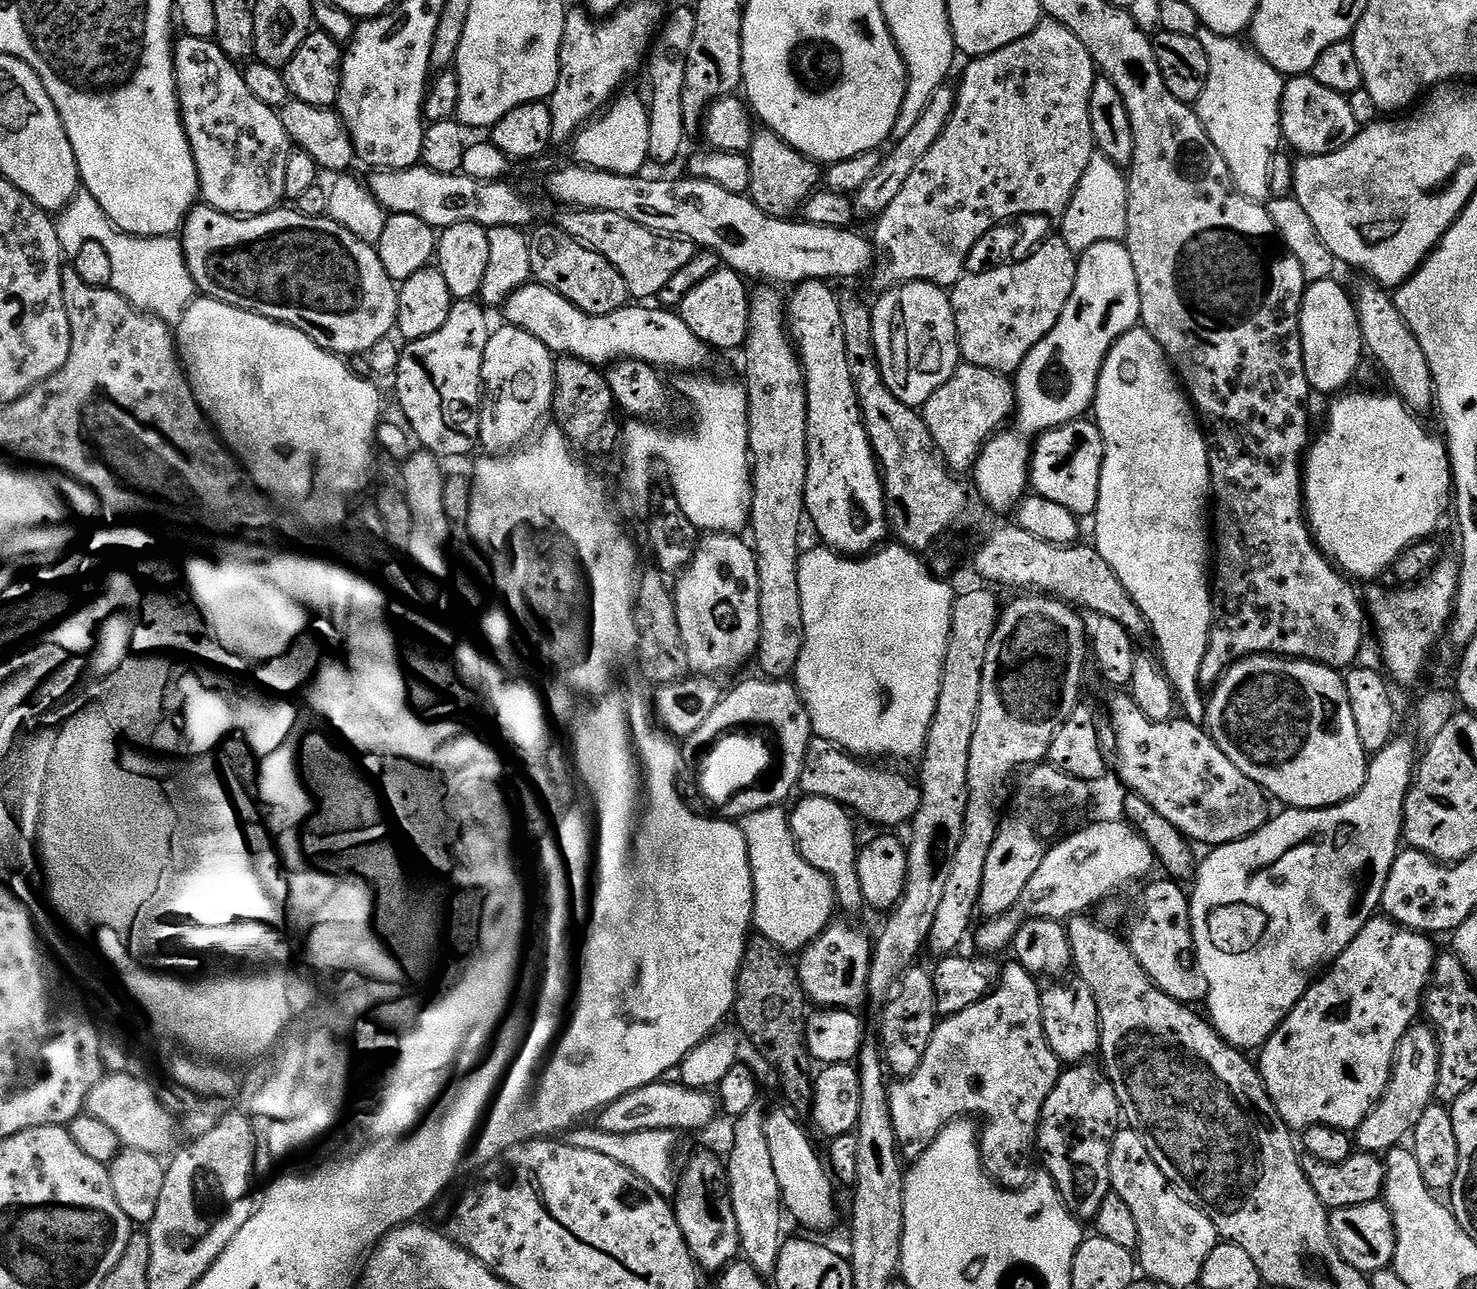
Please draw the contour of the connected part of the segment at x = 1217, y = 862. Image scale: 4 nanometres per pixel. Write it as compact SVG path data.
M1392 739L1381 752L1371 757L1368 766L1368 780L1362 786L1362 790L1358 790L1358 794L1354 794L1346 802L1335 804L1332 808L1285 807L1281 816L1273 815L1254 834L1238 842L1213 847L1209 851L1212 853L1205 860L1203 857L1199 863L1198 873L1191 885L1193 888L1190 888L1190 903L1192 906L1192 937L1196 943L1196 962L1208 983L1206 1016L1212 1027L1220 1033L1220 1037L1227 1044L1234 1045L1237 1050L1263 1049L1264 1043L1275 1034L1276 1027L1288 1017L1288 1011L1304 997L1317 973L1327 969L1333 960L1337 960L1346 950L1346 946L1350 946L1350 942L1354 942L1358 933L1368 925L1369 920L1377 915L1380 899L1386 890L1386 880L1390 878L1390 870L1396 861L1396 853L1402 848L1404 807L1408 791L1411 790L1418 771L1418 750L1416 754L1416 748L1410 741L1400 739Z

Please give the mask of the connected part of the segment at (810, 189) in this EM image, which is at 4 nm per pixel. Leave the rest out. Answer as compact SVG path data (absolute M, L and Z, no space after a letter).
M757 131L752 137L752 149L746 155L752 170L751 198L768 216L795 217L821 187L821 165L786 143L777 132Z

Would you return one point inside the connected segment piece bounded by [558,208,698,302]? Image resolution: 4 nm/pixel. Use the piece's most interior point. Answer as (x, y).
(647, 259)

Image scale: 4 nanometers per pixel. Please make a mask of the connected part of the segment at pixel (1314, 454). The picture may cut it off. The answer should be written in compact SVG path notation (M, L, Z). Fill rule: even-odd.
M1353 390L1345 391L1343 394L1337 395L1335 397L1336 400L1332 404L1332 409L1328 412L1328 425L1324 428L1324 433L1321 434L1320 437L1313 439L1311 441L1310 447L1306 453L1306 463L1304 466L1304 501L1306 503L1306 515L1308 517L1308 522L1312 530L1313 536L1316 538L1316 544L1318 547L1320 547L1320 551L1324 553L1325 556L1328 557L1329 560L1332 561L1333 565L1339 571L1343 572L1345 576L1351 578L1353 581L1361 582L1360 580L1372 580L1368 582L1376 582L1379 580L1376 580L1379 578L1380 575L1383 574L1384 571L1386 573L1393 567L1393 564L1395 563L1396 559L1400 555L1403 554L1404 551L1408 547L1410 547L1412 544L1416 544L1420 541L1427 540L1429 538L1435 537L1435 532L1439 530L1440 523L1444 520L1444 515L1449 515L1450 509L1453 507L1454 504L1454 483L1452 481L1452 461L1448 459L1448 445L1445 443L1443 439L1439 435L1438 437L1435 436L1432 432L1427 432L1426 429L1424 429L1424 424L1419 415L1417 413L1413 412L1411 408L1408 407L1407 404L1404 403L1403 400L1400 399L1400 397L1396 394L1390 394L1390 396L1383 396L1380 392L1352 392Z

